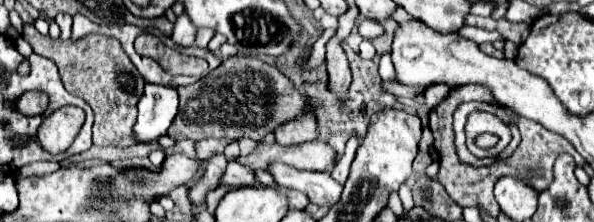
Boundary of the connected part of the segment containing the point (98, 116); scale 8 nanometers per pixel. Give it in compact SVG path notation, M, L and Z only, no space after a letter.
M31 23L23 25L23 39L33 47L41 57L51 59L59 67L61 81L65 89L83 101L95 111L93 125L93 143L99 147L115 145L129 147L136 144L133 125L137 121L137 101L139 101L139 77L137 67L131 63L127 53L121 49L121 43L113 37L93 33L81 41L61 41L41 35Z

